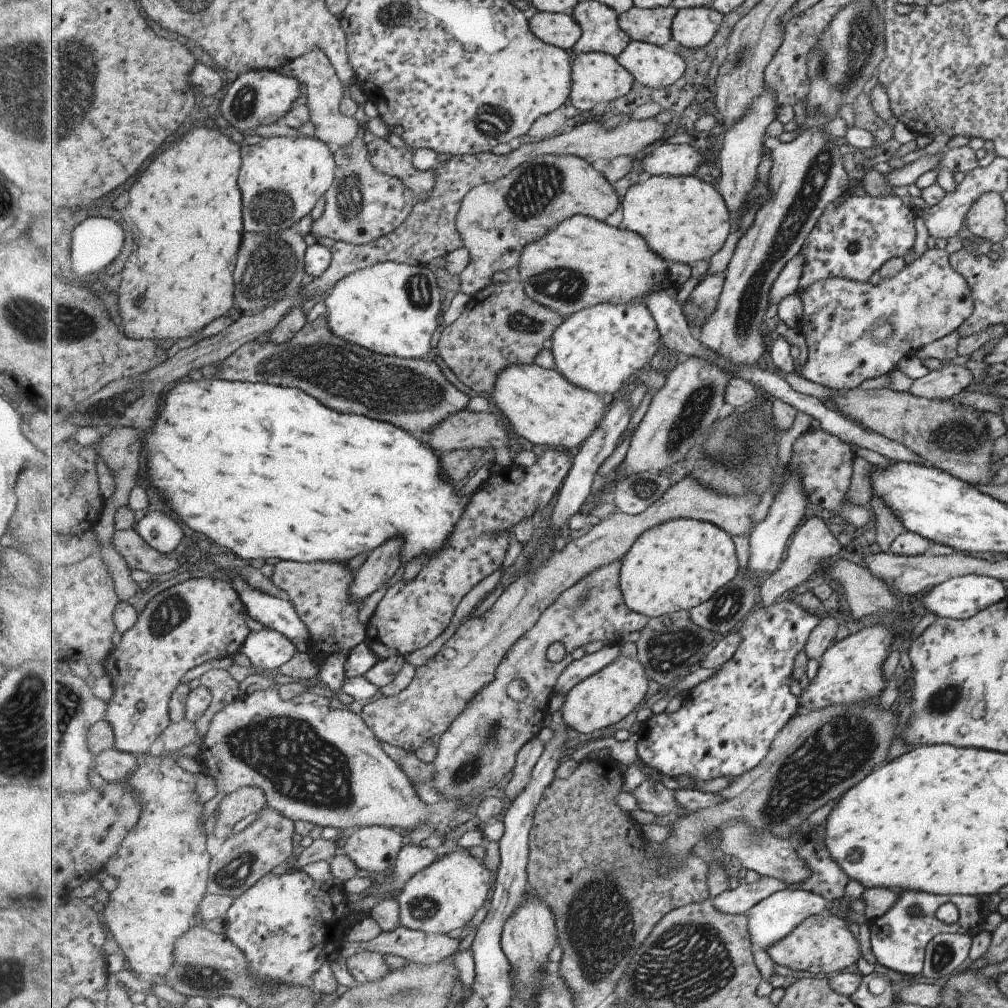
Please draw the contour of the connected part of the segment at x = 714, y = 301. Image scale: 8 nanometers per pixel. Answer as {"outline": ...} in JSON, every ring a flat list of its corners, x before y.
{"outline":[[714,272,705,277,691,292,689,297,681,303,683,314,691,324,695,334,703,330,703,324,719,306,719,300,725,290,726,272]]}

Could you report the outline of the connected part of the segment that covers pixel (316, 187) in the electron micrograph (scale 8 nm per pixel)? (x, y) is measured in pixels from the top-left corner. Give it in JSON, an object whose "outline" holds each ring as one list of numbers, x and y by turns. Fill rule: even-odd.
{"outline":[[229,125,222,131,241,148,241,190,243,190,243,216,245,230,249,234,281,234,291,230,301,218,313,212,336,181,336,157,334,148,317,136,266,137,261,142,247,145,239,130]]}

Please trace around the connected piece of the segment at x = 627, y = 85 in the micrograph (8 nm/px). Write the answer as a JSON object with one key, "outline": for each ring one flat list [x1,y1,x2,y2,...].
{"outline":[[595,51,578,54,573,62,573,94,571,94,570,102,581,112,595,110,595,106,627,96,635,80,633,74,621,66,619,59,612,54]]}

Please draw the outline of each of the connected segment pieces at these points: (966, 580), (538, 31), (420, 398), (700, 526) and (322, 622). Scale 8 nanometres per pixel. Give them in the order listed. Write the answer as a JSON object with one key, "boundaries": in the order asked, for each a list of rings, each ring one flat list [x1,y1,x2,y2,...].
{"boundaries":[[[968,574,956,576,937,584,927,594,919,598,923,612,935,615,937,618,951,618,951,620,965,620,973,616,976,612,991,606,1005,597,1005,588,1000,580,996,578]],[[537,11,530,19,533,34,543,42,572,51,573,46,581,40,583,31,570,12,551,13]],[[327,316,317,318,315,322,305,324,293,338,287,342,274,344,270,340,262,344,257,340,241,346,235,354,231,354,227,360,219,362,216,366,215,378,228,381,241,381,244,383,263,383,284,386,285,388,300,388,317,397,325,406,333,407,343,414,358,414,372,419,390,422,395,426,413,434,415,438,423,436,425,432,431,432,435,426,439,426,445,418,467,409,472,398,457,390,443,374,443,370,429,360,406,359,391,355,382,355,368,348,353,344,352,342,337,336,329,324]],[[675,519,654,526,643,533,631,550,621,559,620,585,625,604,633,612,661,618,679,611,690,611,707,602,717,590,733,582,739,574,741,562,737,556,737,546,728,531,720,526,699,519]],[[279,562,274,566,271,576,272,582,284,589,289,599,295,604,299,618,307,625,311,634,309,646,313,646,313,640,323,640,323,648,319,652,323,654,321,660,329,654,341,652,345,648,357,648,362,642,366,642,368,626,357,620,362,602,351,602,349,592,355,582,357,574,349,574,345,566,341,564,299,564,299,562]]]}

